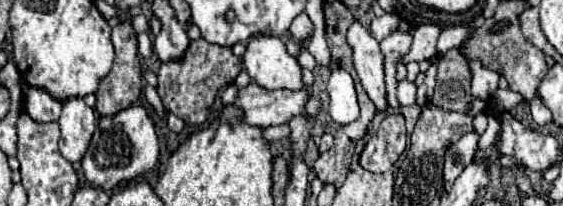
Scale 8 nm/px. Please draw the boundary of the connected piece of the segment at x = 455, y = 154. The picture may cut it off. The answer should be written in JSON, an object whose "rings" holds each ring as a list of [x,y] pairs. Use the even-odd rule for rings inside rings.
{"rings":[[[469,132],[461,140],[457,140],[455,144],[451,144],[447,148],[447,152],[445,152],[445,170],[443,170],[445,190],[451,190],[455,178],[473,160],[473,156],[477,152],[477,142],[479,142],[479,134],[477,132]]]}

